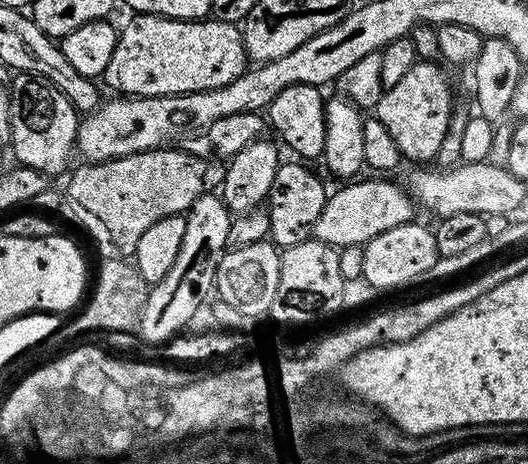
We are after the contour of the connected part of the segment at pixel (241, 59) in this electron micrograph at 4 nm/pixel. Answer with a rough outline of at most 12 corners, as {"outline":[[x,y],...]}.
{"outline":[[142,15],[102,72],[121,97],[227,88],[246,53]]}

